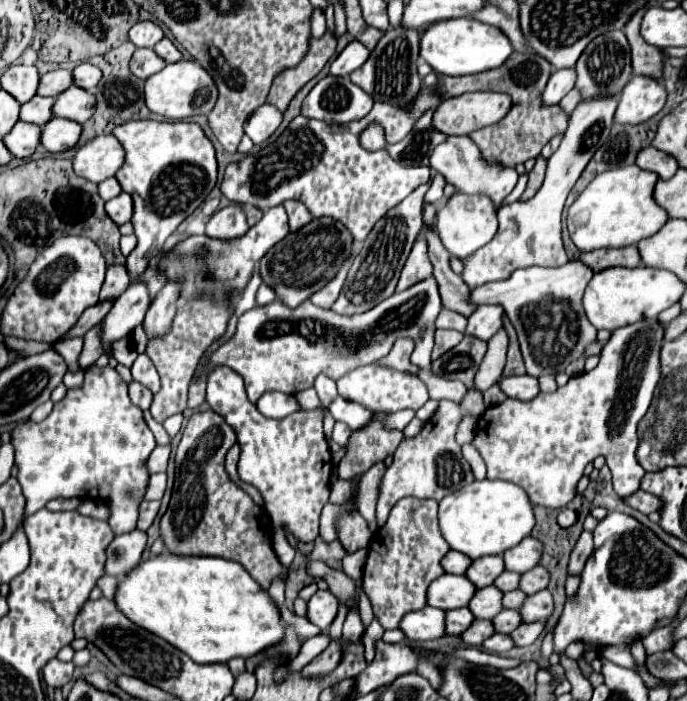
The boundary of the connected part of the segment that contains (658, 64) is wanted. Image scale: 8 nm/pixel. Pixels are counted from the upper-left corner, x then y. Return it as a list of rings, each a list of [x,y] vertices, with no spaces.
[[[646,7],[640,9],[626,25],[626,37],[632,47],[632,77],[642,75],[642,77],[652,77],[656,81],[662,81],[664,51],[648,45],[640,37],[640,21],[642,21],[644,11],[646,11]]]

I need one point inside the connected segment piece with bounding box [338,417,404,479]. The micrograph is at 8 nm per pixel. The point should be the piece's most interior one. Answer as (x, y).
(367, 446)

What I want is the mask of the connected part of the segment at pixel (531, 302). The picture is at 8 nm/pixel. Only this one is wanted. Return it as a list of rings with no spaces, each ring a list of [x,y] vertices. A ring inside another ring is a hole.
[[[578,259],[562,267],[526,267],[516,269],[508,279],[486,283],[470,291],[476,305],[500,305],[508,313],[520,341],[526,373],[532,377],[556,375],[584,353],[584,347],[596,339],[596,329],[586,319],[582,295],[592,279],[592,271]]]

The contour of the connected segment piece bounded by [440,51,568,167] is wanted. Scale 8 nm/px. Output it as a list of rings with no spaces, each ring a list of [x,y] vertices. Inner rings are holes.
[[[512,53],[500,69],[490,69],[476,75],[464,77],[446,77],[440,75],[440,83],[450,97],[468,93],[468,91],[502,91],[512,97],[512,109],[502,120],[493,126],[482,128],[469,134],[469,137],[480,147],[492,163],[502,163],[508,167],[516,167],[518,163],[526,163],[528,159],[536,159],[542,147],[556,135],[562,135],[568,127],[568,113],[562,111],[560,105],[544,105],[542,91],[552,73],[552,65],[548,59],[536,53]]]

